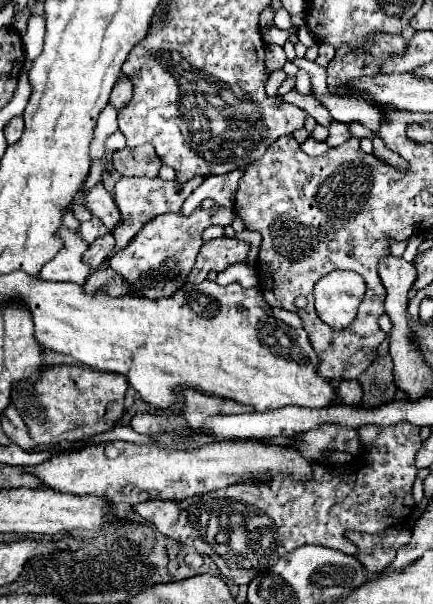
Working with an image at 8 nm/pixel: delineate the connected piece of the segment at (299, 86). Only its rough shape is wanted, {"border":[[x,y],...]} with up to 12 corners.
{"border":[[306,71],[296,73],[294,89],[302,95],[310,93],[310,77]]}

